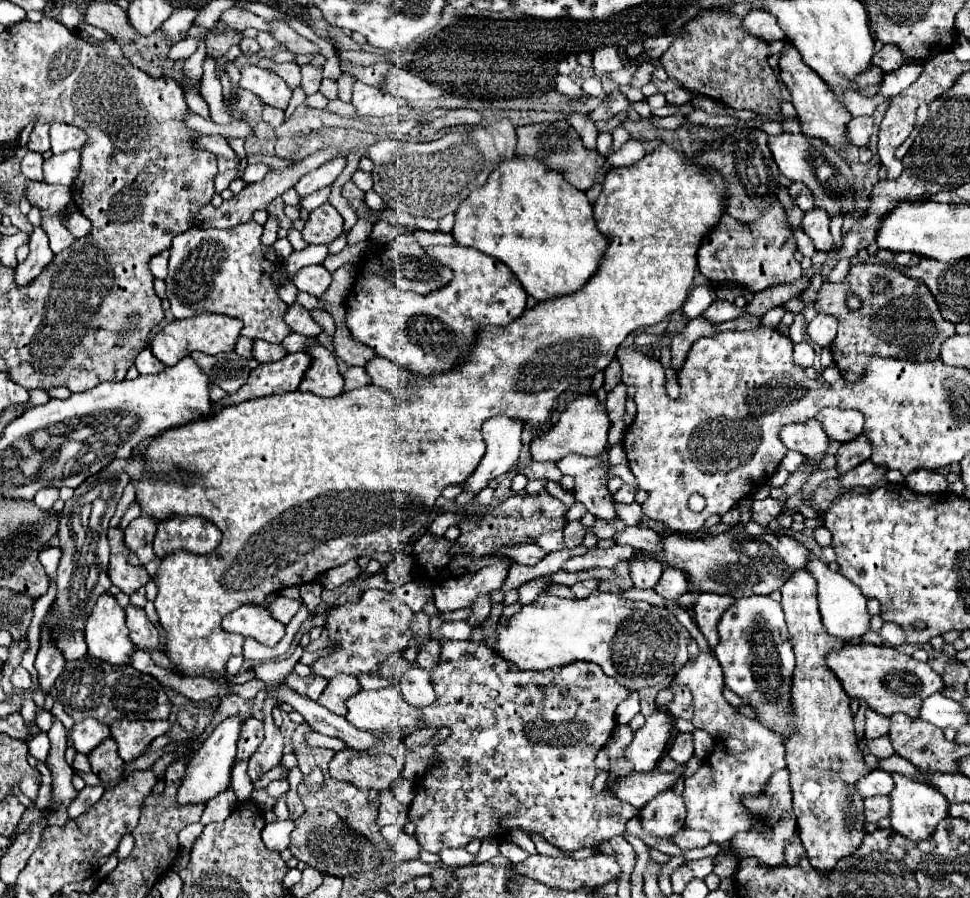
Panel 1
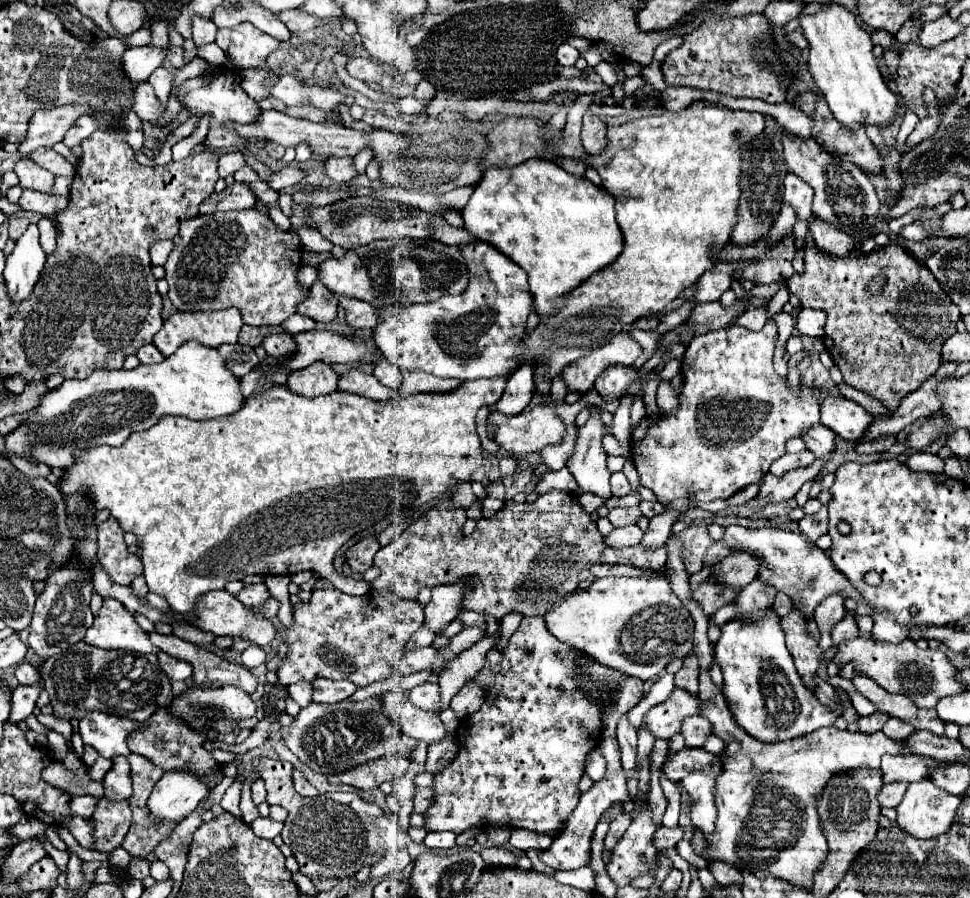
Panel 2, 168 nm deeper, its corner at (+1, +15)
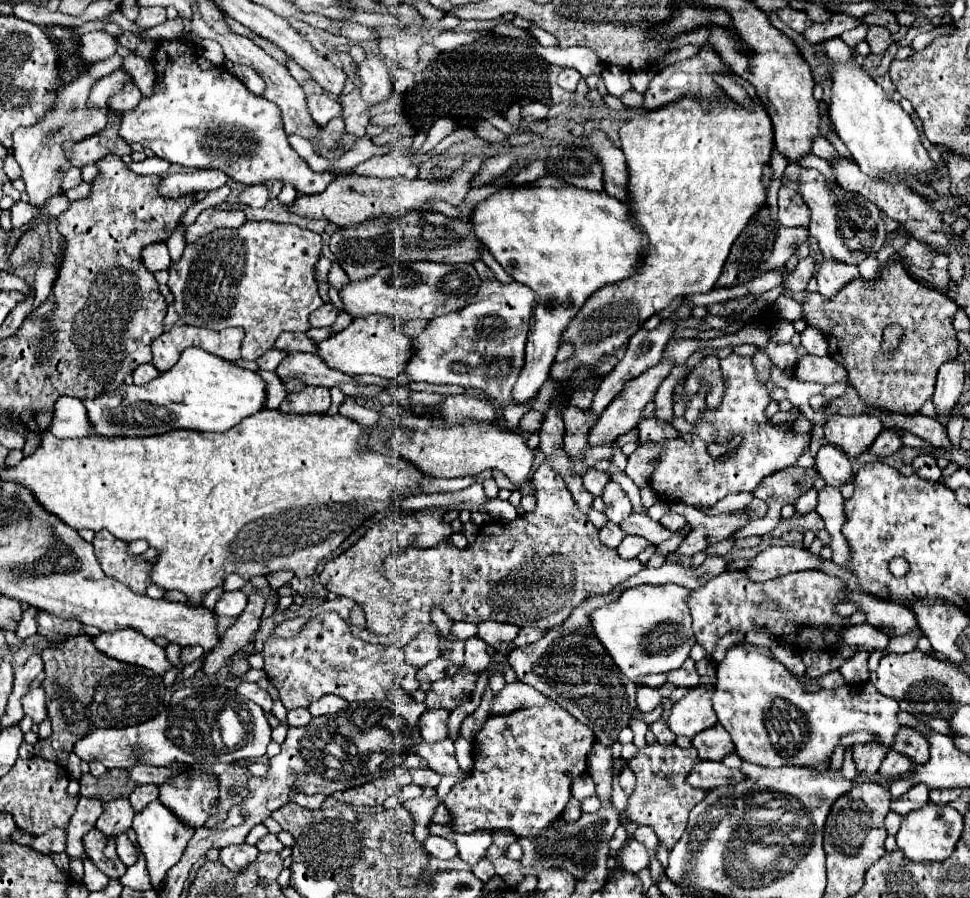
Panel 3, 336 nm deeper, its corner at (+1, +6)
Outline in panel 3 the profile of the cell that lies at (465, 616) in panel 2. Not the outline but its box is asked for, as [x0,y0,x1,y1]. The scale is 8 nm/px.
[477,621,519,645]

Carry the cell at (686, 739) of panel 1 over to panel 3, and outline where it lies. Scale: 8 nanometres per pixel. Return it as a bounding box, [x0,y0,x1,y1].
[691,723,735,761]

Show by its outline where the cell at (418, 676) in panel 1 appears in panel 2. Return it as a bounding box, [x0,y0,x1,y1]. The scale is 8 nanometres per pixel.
[409,684,441,714]

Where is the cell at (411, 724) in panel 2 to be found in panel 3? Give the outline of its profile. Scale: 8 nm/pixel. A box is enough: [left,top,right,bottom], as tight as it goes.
[417,739,461,777]

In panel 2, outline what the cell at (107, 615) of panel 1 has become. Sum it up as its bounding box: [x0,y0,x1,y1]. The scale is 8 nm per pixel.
[85,598,159,654]

